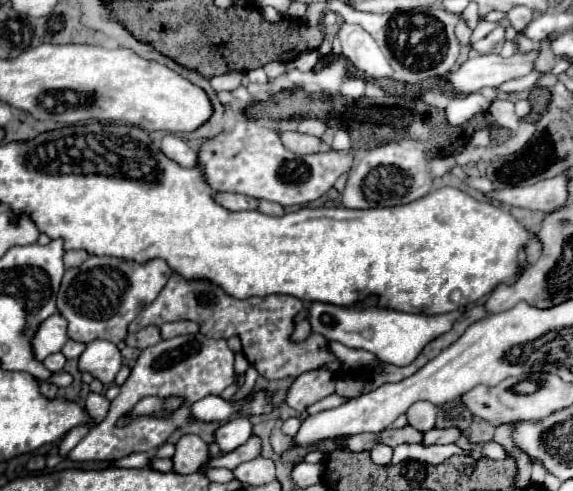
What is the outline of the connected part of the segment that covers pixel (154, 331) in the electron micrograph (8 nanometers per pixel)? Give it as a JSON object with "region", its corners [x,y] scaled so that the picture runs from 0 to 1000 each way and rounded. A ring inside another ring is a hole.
{"region":[[[253,666],[246,670],[243,678],[232,678],[232,682],[222,682],[218,699],[225,707],[239,707],[239,711],[257,711],[264,703],[274,703],[281,695],[281,682],[277,682],[277,670],[274,666]]]}

